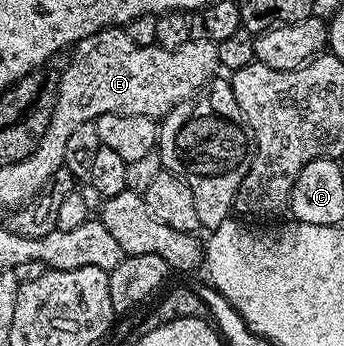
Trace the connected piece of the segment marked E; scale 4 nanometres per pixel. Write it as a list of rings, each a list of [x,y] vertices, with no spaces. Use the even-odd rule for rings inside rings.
[[[111,27],[93,33],[73,46],[62,77],[57,78],[58,98],[50,122],[34,152],[23,158],[26,165],[64,165],[64,147],[68,135],[85,121],[94,122],[100,115],[144,115],[161,119],[181,102],[188,101],[208,82],[219,68],[218,46],[212,41],[192,41],[179,49],[161,49],[159,45],[134,45],[125,28]]]

